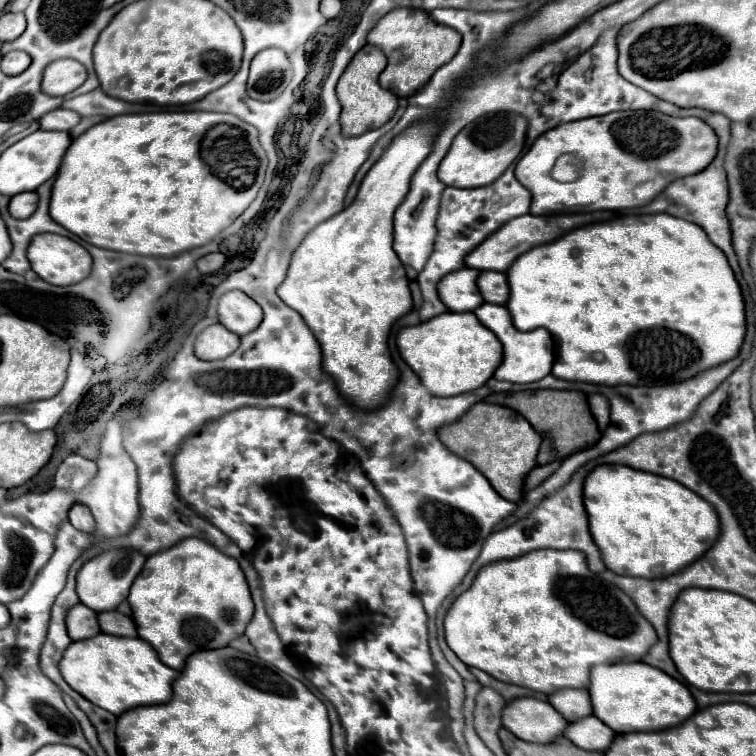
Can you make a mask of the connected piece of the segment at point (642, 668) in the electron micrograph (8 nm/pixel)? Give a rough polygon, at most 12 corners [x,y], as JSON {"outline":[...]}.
{"outline":[[645,662],[597,664],[593,714],[617,734],[677,726],[689,688]]}

